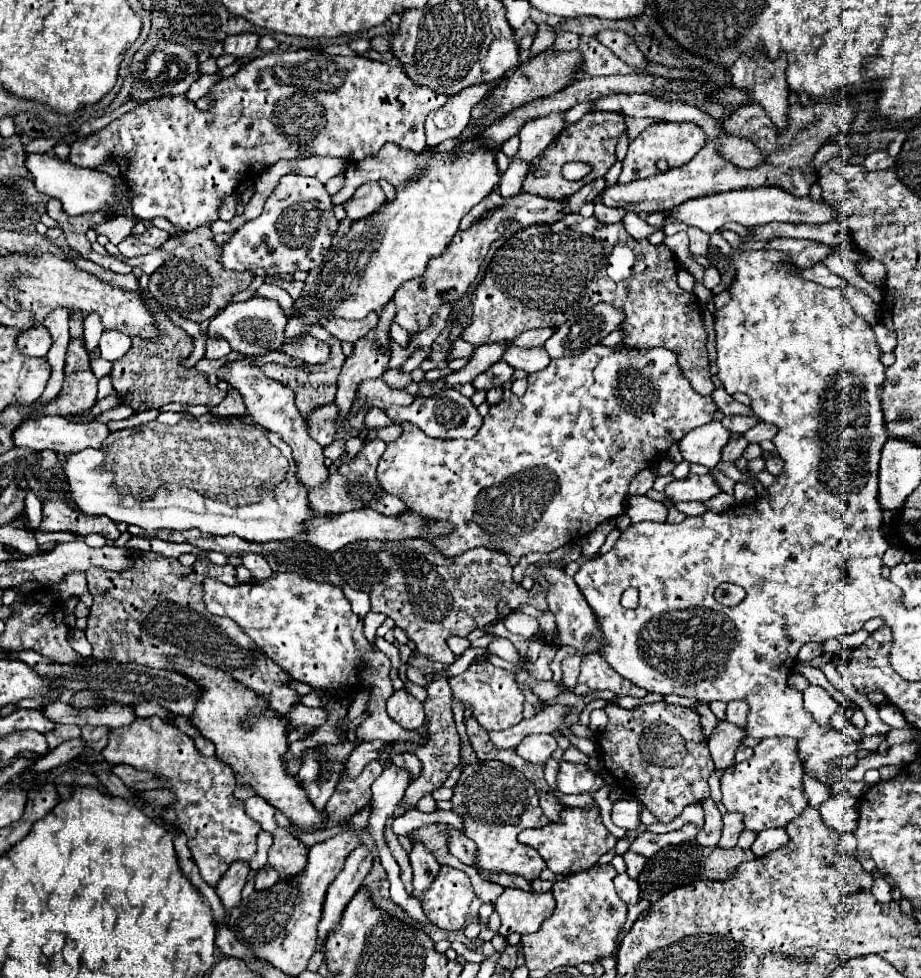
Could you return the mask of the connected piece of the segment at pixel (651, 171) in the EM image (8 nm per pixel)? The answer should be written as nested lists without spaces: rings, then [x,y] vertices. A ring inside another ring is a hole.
[[[658,122],[648,126],[636,140],[630,142],[628,154],[622,162],[622,174],[618,178],[618,182],[628,184],[632,180],[642,180],[642,178],[650,178],[660,174],[660,170],[656,168],[656,162],[660,158],[664,158],[668,162],[668,168],[678,168],[688,164],[698,150],[706,144],[706,134],[692,122],[682,122],[682,124],[670,124],[670,122]]]

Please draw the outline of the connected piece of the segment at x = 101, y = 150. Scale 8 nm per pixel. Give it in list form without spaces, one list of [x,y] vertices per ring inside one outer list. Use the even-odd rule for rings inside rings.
[[[324,50],[270,52],[254,58],[234,76],[218,82],[214,86],[214,98],[214,108],[210,112],[198,112],[186,94],[144,102],[106,128],[78,138],[70,146],[68,160],[82,168],[98,168],[108,160],[116,162],[122,178],[126,178],[134,192],[134,216],[142,220],[164,216],[174,226],[190,232],[206,222],[218,220],[222,200],[230,196],[240,182],[256,176],[282,158],[296,160],[316,154],[356,162],[376,154],[386,142],[394,142],[412,152],[424,150],[424,120],[432,110],[444,104],[442,94],[416,86],[400,66],[388,66],[356,54],[330,56]]]

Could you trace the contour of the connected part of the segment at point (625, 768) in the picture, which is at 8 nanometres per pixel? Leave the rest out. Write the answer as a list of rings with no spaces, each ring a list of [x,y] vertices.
[[[656,702],[632,710],[608,704],[604,712],[610,720],[598,744],[606,768],[660,822],[672,822],[688,804],[702,802],[710,796],[708,778],[714,772],[714,764],[706,748],[708,744],[704,744],[700,714],[696,710]]]

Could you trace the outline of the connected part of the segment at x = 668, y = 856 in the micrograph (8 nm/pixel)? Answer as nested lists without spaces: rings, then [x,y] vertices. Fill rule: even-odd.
[[[696,840],[682,842],[676,846],[664,846],[658,854],[650,856],[644,864],[644,870],[638,876],[638,884],[642,890],[642,898],[648,898],[652,904],[656,898],[662,898],[666,892],[698,882],[698,880],[718,880],[724,882],[726,878],[732,878],[736,868],[742,862],[752,860],[752,850],[742,850],[740,846],[734,848],[720,848],[720,846],[700,846]]]

